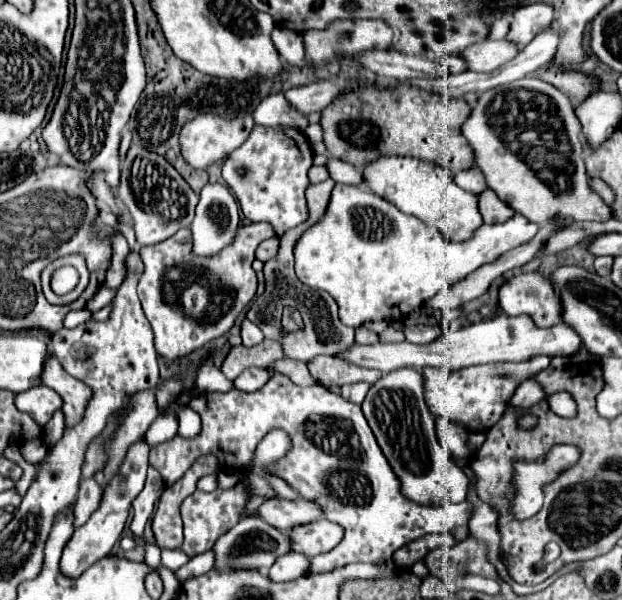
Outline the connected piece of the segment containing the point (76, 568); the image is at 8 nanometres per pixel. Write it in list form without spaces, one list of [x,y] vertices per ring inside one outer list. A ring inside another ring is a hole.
[[[139,441],[135,445],[131,445],[131,449],[127,451],[127,457],[119,469],[119,477],[115,477],[105,495],[103,495],[103,503],[99,505],[99,509],[91,515],[91,519],[81,525],[79,529],[75,529],[73,537],[67,541],[65,549],[63,549],[63,557],[61,557],[61,573],[65,577],[79,577],[83,571],[87,571],[95,561],[99,561],[101,557],[107,557],[113,549],[113,545],[117,543],[121,531],[123,531],[123,525],[125,525],[125,519],[127,519],[127,513],[131,509],[131,503],[133,499],[141,493],[143,485],[145,485],[145,477],[147,477],[147,467],[149,467],[149,461],[147,461],[147,455],[149,455],[149,447],[145,445],[145,441]]]

